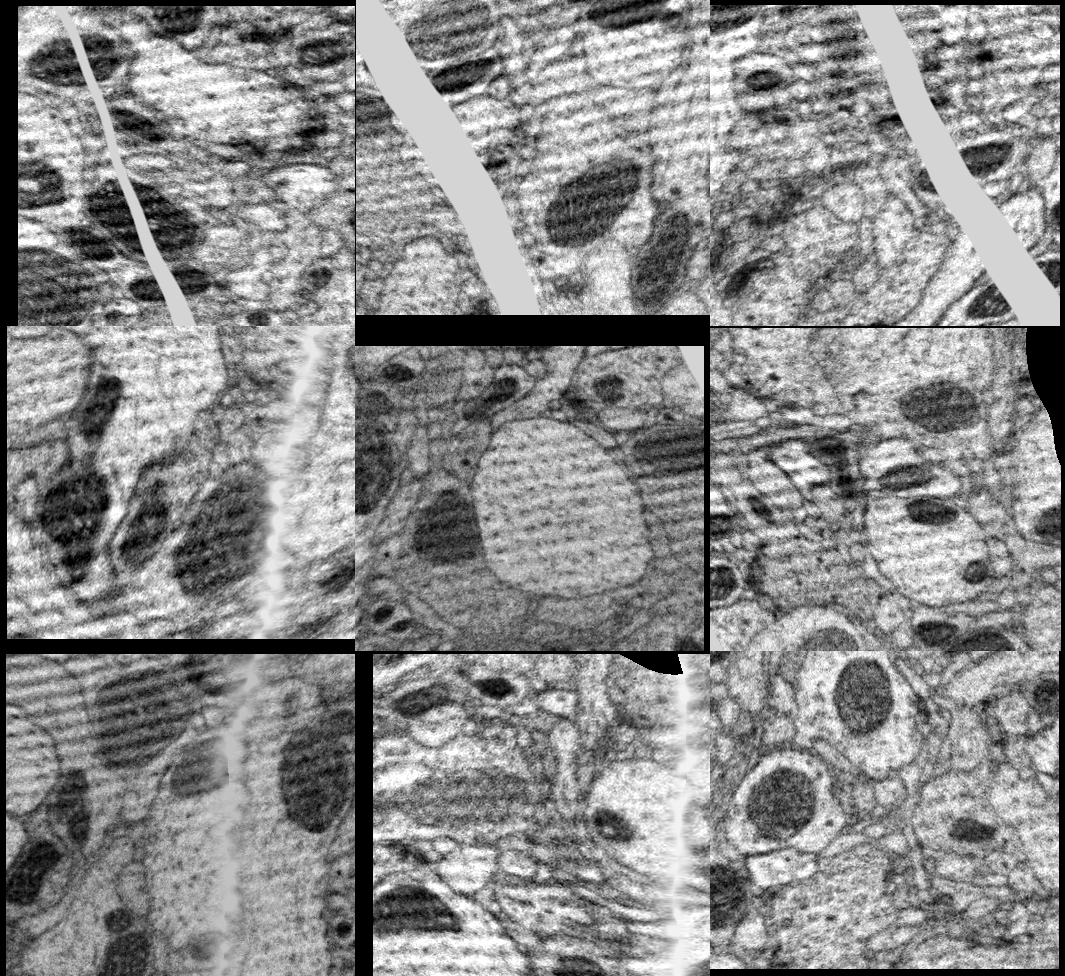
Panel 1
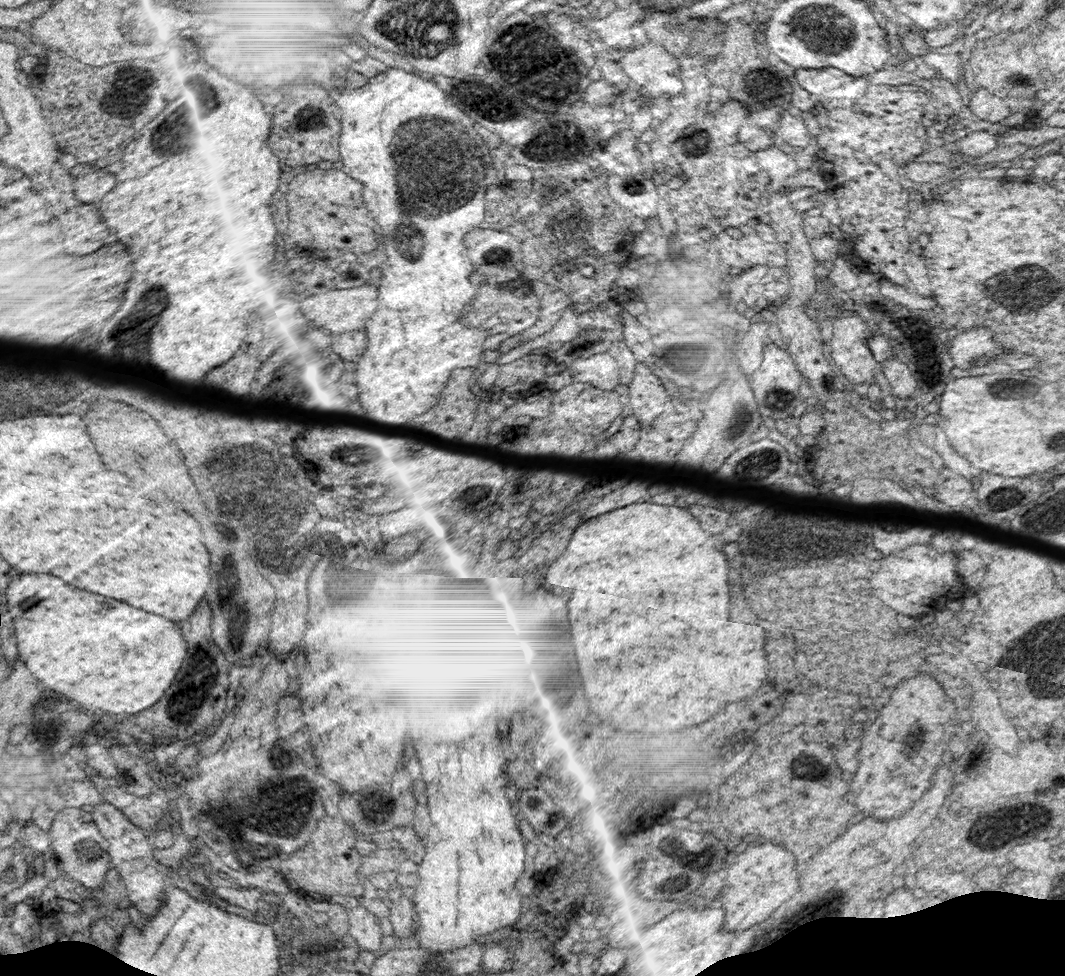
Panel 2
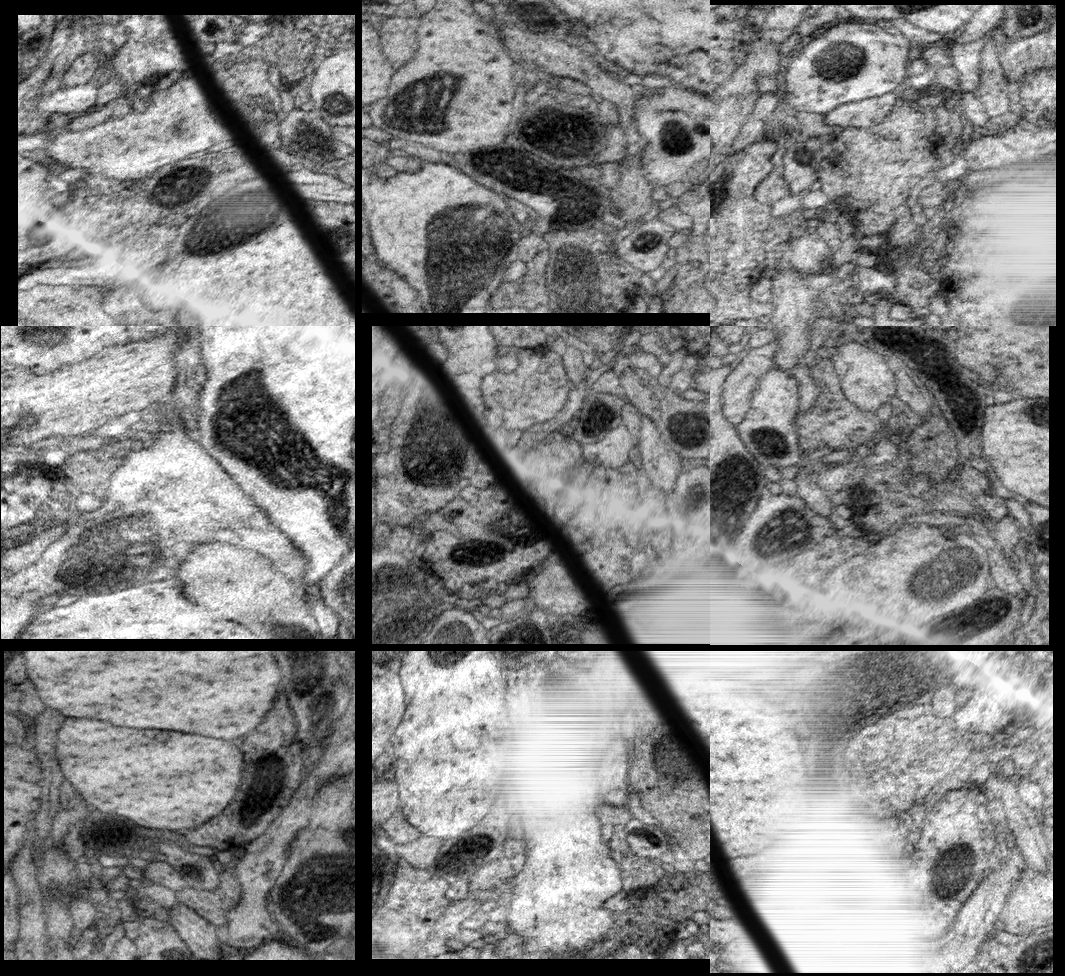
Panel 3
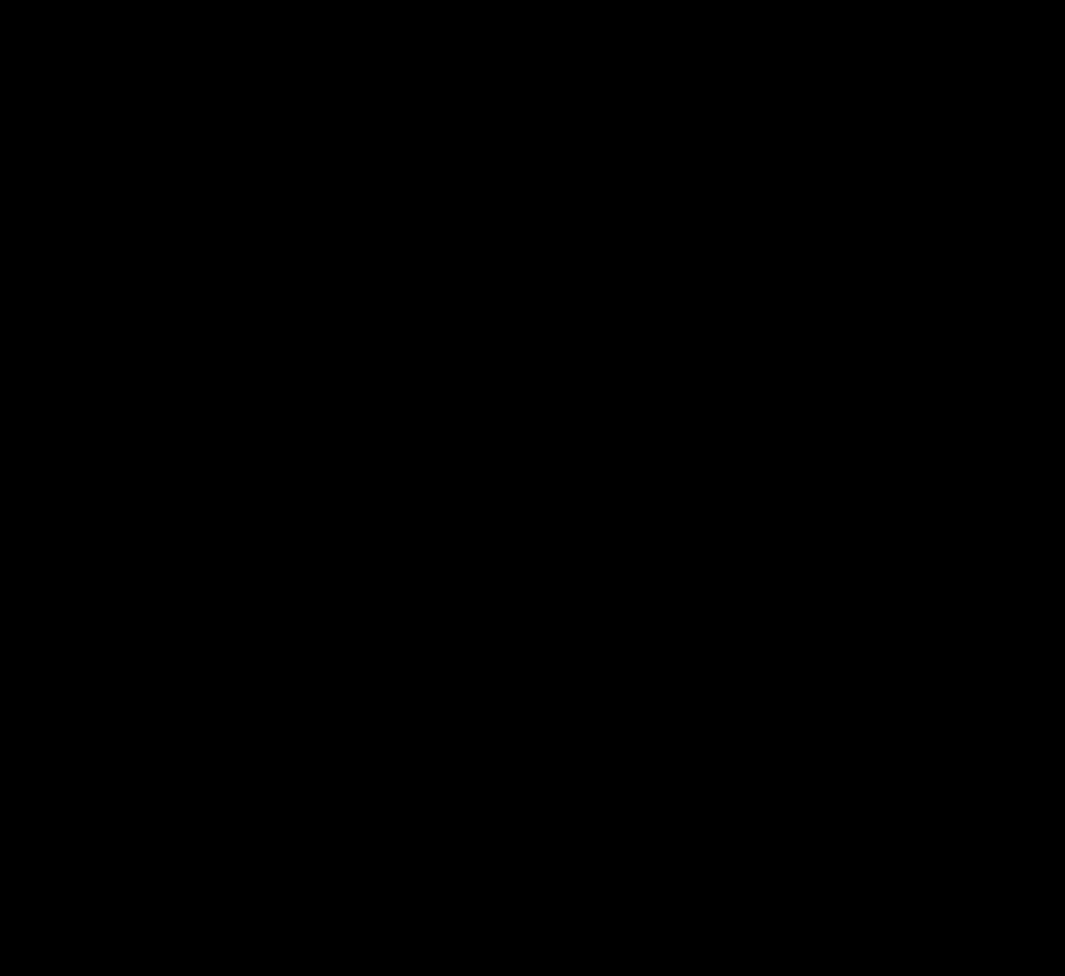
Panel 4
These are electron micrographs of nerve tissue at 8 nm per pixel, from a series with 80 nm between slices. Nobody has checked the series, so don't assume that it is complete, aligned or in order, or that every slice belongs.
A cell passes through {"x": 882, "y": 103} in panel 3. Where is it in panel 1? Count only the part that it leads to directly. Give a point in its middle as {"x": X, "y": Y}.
{"x": 781, "y": 867}

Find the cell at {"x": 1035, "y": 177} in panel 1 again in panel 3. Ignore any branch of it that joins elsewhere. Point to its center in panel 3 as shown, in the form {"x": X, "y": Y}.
{"x": 738, "y": 388}

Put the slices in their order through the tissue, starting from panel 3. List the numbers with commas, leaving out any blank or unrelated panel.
3, 2, 1

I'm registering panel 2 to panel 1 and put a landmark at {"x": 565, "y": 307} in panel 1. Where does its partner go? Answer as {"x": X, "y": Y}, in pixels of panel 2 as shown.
{"x": 1044, "y": 763}

